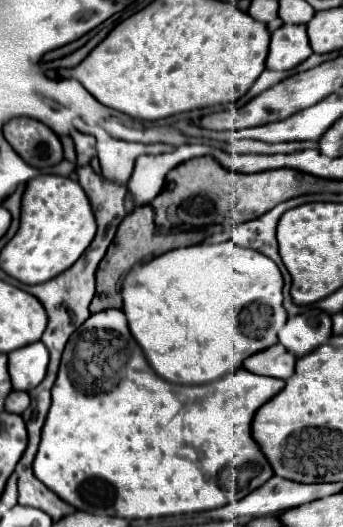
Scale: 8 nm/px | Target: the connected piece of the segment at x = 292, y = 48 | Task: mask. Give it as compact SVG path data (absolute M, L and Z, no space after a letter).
M281 25L271 33L271 45L267 55L267 69L289 71L295 69L311 55L305 25Z

